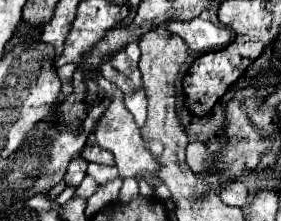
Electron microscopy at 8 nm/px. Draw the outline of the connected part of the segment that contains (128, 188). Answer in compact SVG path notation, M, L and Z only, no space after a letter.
M135 177L126 178L123 180L122 187L119 191L118 201L127 203L132 196L139 193L138 181Z

